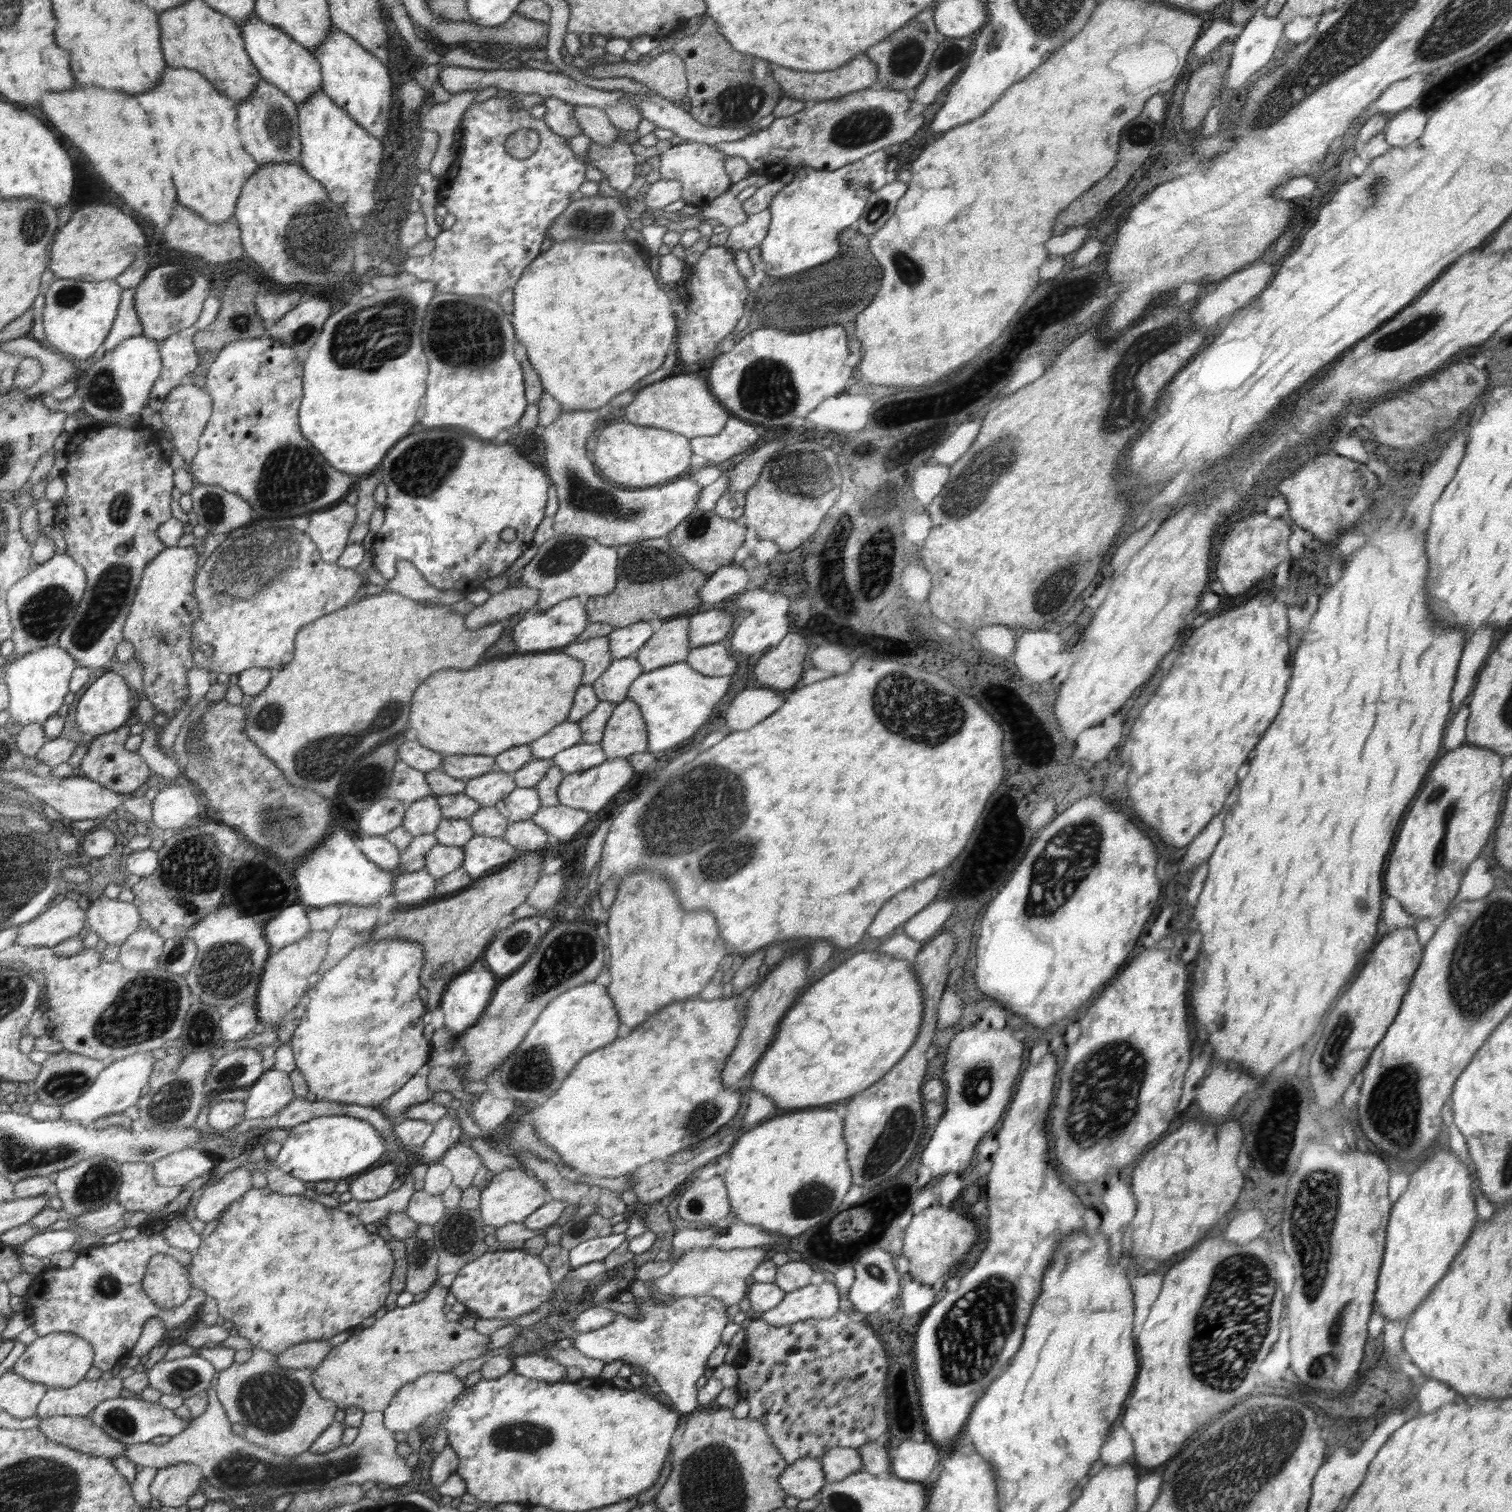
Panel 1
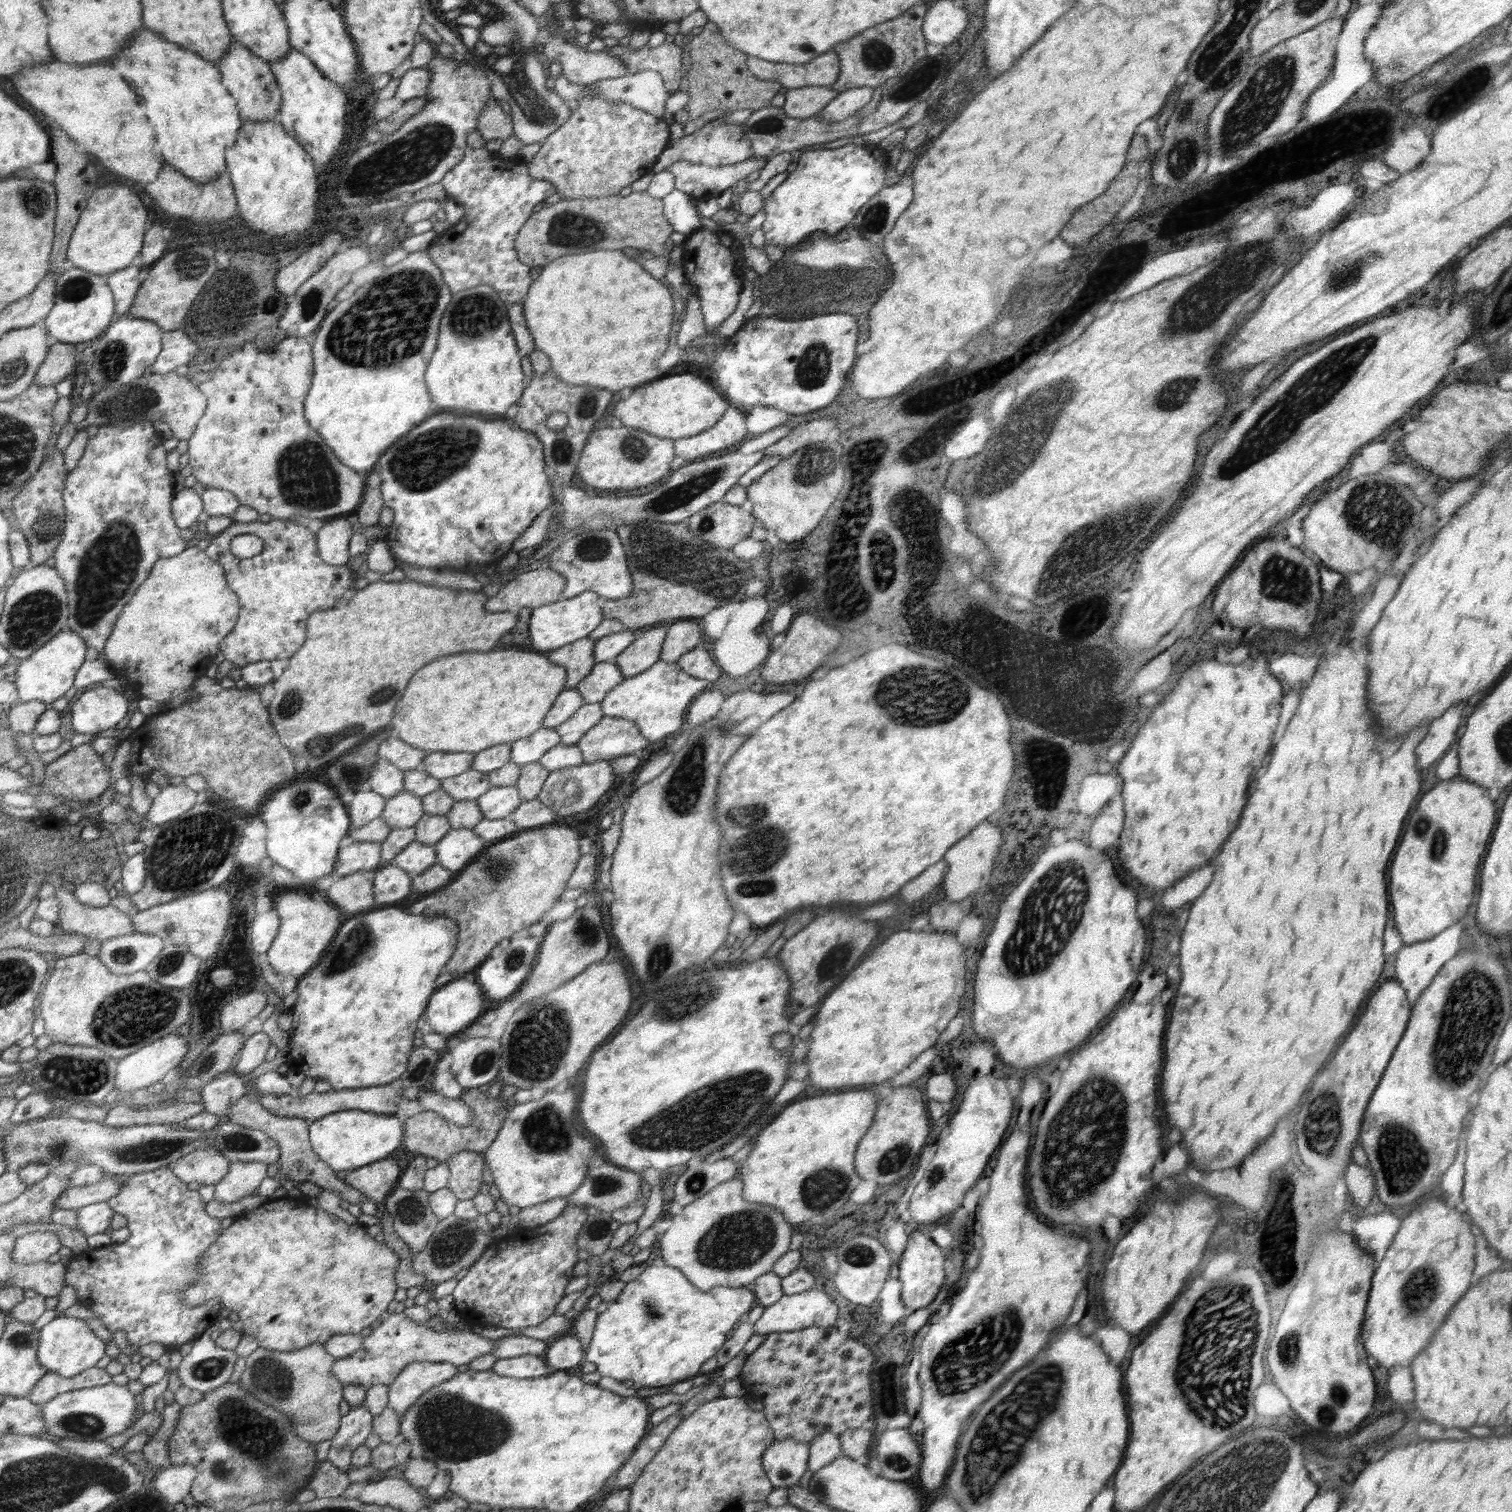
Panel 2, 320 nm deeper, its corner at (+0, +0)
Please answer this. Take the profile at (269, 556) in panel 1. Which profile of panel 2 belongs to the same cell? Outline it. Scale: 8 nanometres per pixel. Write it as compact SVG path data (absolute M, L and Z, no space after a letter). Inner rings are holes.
M272 519L249 524L235 523L221 534L210 537L204 553L219 563L226 572L227 583L240 594L240 626L223 638L219 645L226 660L243 667L260 660L290 658L306 640L306 618L316 610L328 610L350 588L352 573L348 568L338 568L320 559L318 538L296 519ZM252 534L263 540L260 554L242 560L230 553L234 536Z

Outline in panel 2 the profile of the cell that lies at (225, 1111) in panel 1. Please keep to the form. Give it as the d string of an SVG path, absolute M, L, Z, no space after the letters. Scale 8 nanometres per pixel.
M232 1070L217 1074L210 1083L201 1088L201 1098L206 1106L205 1112L216 1117L227 1115L233 1102L247 1090L246 1083L245 1077L235 1074Z

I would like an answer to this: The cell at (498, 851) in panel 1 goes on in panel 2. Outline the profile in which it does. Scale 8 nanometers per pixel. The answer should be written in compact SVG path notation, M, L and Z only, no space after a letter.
M450 829L434 845L437 851L436 864L457 874L466 868L476 853L488 846L488 842L480 838L473 829Z

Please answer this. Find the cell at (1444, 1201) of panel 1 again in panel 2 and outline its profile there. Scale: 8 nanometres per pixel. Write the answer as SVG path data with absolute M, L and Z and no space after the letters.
M1439 1199L1421 1200L1419 1207L1401 1221L1397 1235L1393 1238L1385 1255L1375 1269L1362 1325L1361 1339L1367 1356L1373 1356L1384 1368L1410 1367L1413 1358L1429 1344L1432 1334L1442 1326L1452 1306L1471 1287L1474 1255L1481 1245L1479 1234L1472 1222L1462 1219L1462 1210L1451 1208Z

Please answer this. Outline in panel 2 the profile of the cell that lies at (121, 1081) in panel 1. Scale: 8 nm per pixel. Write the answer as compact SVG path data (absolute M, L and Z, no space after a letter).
M170 1034L136 1053L128 1054L118 1063L116 1088L120 1092L134 1092L162 1081L166 1072L178 1067L187 1052L185 1038Z

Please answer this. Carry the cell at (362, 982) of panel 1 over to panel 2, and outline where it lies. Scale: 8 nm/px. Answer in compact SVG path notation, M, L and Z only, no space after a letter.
M386 906L384 909L372 910L356 914L344 921L343 928L339 930L335 940L331 942L330 950L324 954L324 958L315 966L305 978L298 980L297 991L298 1001L294 1004L290 1015L293 1026L290 1031L290 1046L287 1051L286 1064L289 1069L298 1071L314 1080L325 1080L330 1083L334 1090L342 1089L363 1089L366 1087L384 1086L393 1080L398 1080L406 1072L410 1056L414 1052L412 1040L416 1032L416 1022L424 1014L424 1006L432 996L434 982L438 982L439 976L447 966L447 962L454 956L458 948L459 923L444 915L412 914L397 907Z

